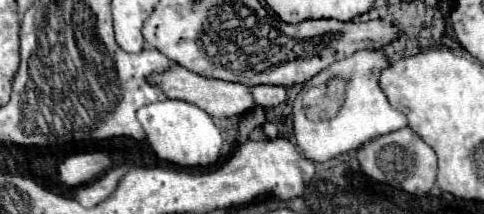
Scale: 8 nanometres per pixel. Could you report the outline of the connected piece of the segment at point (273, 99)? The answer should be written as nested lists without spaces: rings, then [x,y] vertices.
[[[255,85],[251,87],[251,93],[255,103],[261,107],[275,107],[287,99],[285,87],[277,87],[277,85]]]

